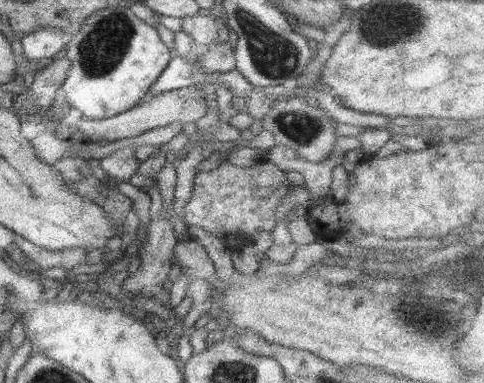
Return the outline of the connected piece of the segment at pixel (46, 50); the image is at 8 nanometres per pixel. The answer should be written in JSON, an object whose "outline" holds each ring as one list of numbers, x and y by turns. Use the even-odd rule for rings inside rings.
{"outline":[[43,25,30,34,24,34,20,39,20,46,26,60,40,60,60,52,66,40,67,35,62,29,54,28,53,25]]}

